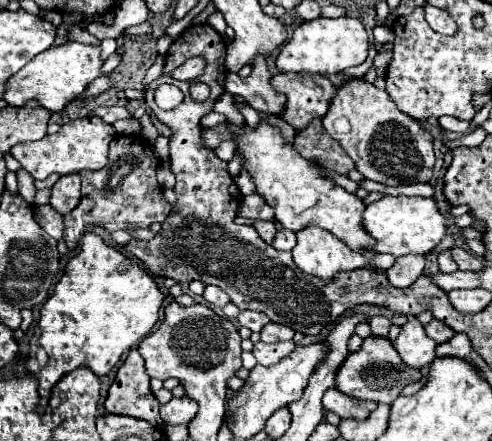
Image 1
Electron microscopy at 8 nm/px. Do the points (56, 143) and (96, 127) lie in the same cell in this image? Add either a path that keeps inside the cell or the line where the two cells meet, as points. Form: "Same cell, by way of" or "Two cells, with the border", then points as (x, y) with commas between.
Same cell, by way of (77, 132)

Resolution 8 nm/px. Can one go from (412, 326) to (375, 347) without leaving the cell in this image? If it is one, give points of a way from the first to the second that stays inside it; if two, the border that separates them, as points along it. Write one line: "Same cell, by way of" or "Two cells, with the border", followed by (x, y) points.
Two cells, with the border (393, 342), (397, 353), (405, 365), (410, 366), (410, 368), (423, 370)

